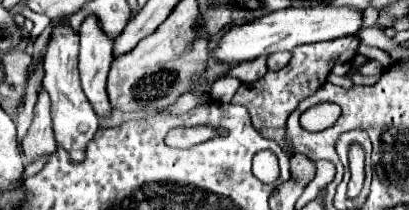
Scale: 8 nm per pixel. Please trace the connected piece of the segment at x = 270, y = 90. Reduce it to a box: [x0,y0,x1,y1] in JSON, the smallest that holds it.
[233,36,359,156]

